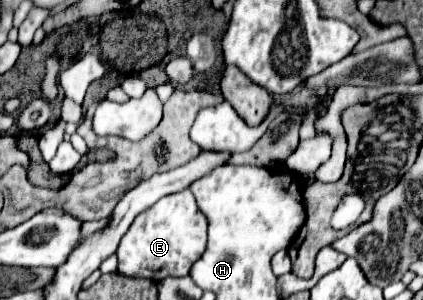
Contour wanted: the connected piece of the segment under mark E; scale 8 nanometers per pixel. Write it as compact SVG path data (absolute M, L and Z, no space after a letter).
M190 190L168 194L154 206L140 212L128 232L122 236L116 250L118 272L130 278L164 280L170 276L188 276L192 264L202 256L206 248L208 220L200 212Z

